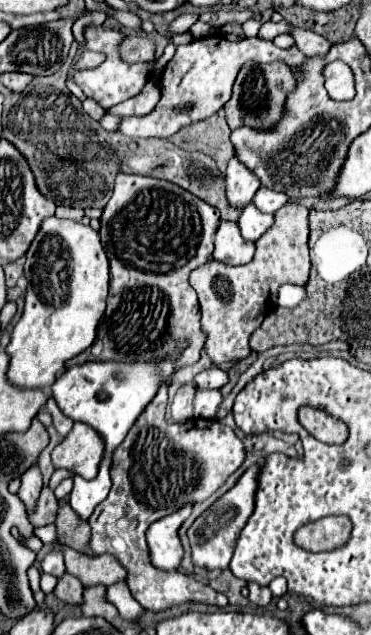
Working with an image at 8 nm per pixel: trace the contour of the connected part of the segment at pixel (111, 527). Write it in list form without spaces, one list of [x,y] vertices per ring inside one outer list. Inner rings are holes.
[[[168,386],[160,388],[156,398],[130,428],[124,442],[114,450],[110,466],[110,478],[114,486],[110,488],[108,498],[96,506],[94,514],[88,520],[92,528],[90,548],[96,554],[112,554],[124,564],[128,570],[126,584],[132,596],[146,610],[158,612],[188,600],[226,606],[226,594],[216,592],[210,586],[188,578],[186,574],[154,568],[144,534],[152,522],[180,510],[186,504],[202,502],[214,494],[228,480],[228,476],[242,466],[246,448],[234,430],[221,421],[193,418],[181,424],[181,436],[177,437],[175,444],[177,450],[168,450],[170,440],[164,420],[168,400],[166,388]],[[196,424],[207,427],[198,428]]]

